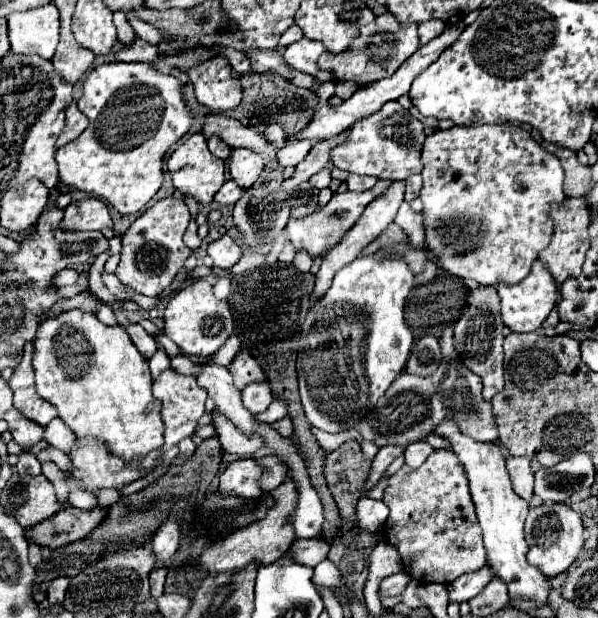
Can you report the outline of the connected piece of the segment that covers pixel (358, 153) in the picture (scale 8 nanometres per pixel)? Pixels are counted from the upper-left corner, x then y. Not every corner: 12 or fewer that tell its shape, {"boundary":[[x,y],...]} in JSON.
{"boundary":[[382,112],[330,152],[340,170],[386,180],[422,172],[422,122]]}

